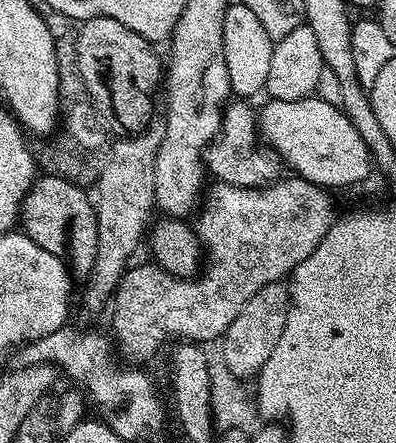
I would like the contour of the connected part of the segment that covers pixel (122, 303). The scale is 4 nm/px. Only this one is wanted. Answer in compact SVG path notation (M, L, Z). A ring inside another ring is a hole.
M278 178L272 184L266 184L264 188L240 188L239 186L231 186L230 184L223 184L220 182L214 183L213 189L208 189L207 195L203 200L203 207L200 209L201 217L195 224L195 233L207 253L207 263L204 265L203 271L196 279L181 279L172 276L172 274L159 270L157 264L147 262L147 264L134 263L132 266L125 269L125 273L121 275L121 281L113 294L111 301L111 313L113 312L113 332L111 331L111 340L115 345L116 351L121 352L126 356L128 363L133 366L144 365L144 360L149 360L161 348L161 339L164 338L165 332L169 336L177 336L182 341L192 342L206 342L205 340L220 341L224 332L227 330L231 322L235 321L239 312L243 310L243 306L247 305L259 290L272 283L279 283L286 278L292 276L293 271L299 266L299 262L303 262L303 258L307 258L307 254L311 254L311 250L315 250L315 246L319 246L319 242L323 242L323 238L327 234L327 230L331 230L331 226L335 222L335 215L333 216L333 200L326 189L319 185L313 185L307 180L300 178L292 178L293 180L285 180L286 178Z

